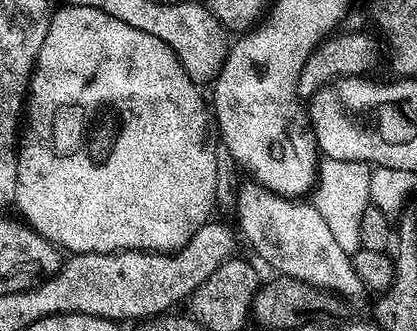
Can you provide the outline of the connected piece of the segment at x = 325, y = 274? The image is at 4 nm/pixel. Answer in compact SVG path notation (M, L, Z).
M253 182L247 185L243 185L238 191L234 216L238 218L240 230L247 242L252 246L257 256L274 269L272 271L281 277L302 280L312 287L318 287L320 290L325 290L344 300L365 297L364 282L358 276L358 272L354 272L352 255L347 254L334 240L334 235L330 233L326 220L319 215L313 203L306 204L304 200L286 199Z

